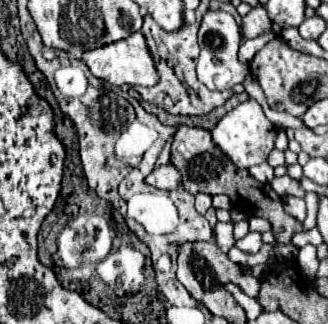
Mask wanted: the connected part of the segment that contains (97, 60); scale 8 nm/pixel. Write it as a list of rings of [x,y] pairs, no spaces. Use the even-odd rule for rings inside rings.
[[[133,33],[129,35],[129,39],[121,39],[117,43],[87,51],[83,55],[83,61],[87,63],[87,67],[91,69],[91,73],[103,81],[109,81],[111,85],[143,85],[143,87],[153,87],[159,83],[159,73],[155,69],[153,57],[149,53],[147,41],[141,33]]]

